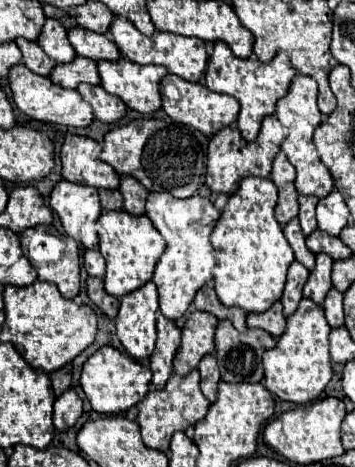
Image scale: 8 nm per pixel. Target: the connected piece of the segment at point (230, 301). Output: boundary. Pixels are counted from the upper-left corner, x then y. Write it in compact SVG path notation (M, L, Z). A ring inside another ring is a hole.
M242 178L238 190L228 196L224 210L212 230L218 270L214 290L224 306L240 306L246 312L264 312L282 296L286 270L294 260L292 248L274 218L276 186L270 178Z

